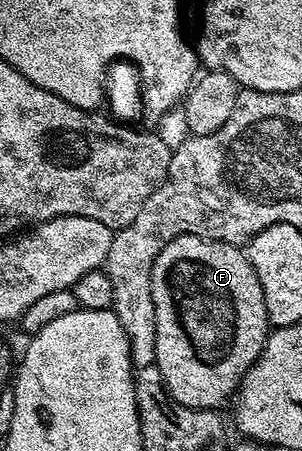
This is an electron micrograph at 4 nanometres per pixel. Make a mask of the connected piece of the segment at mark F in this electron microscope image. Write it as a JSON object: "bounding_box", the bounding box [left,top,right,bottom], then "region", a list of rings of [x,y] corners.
{"bounding_box":[152,235,270,411],"region":[[[179,235],[170,241],[158,253],[152,266],[152,296],[154,297],[154,321],[156,322],[156,362],[155,366],[162,373],[168,391],[187,407],[195,407],[198,411],[220,409],[224,402],[231,400],[240,390],[240,382],[250,368],[256,364],[256,358],[262,353],[264,342],[270,334],[270,324],[266,313],[266,301],[262,293],[262,285],[258,281],[258,273],[254,273],[254,265],[250,265],[247,254],[235,243],[220,243],[216,239],[203,239],[197,235]]]}

